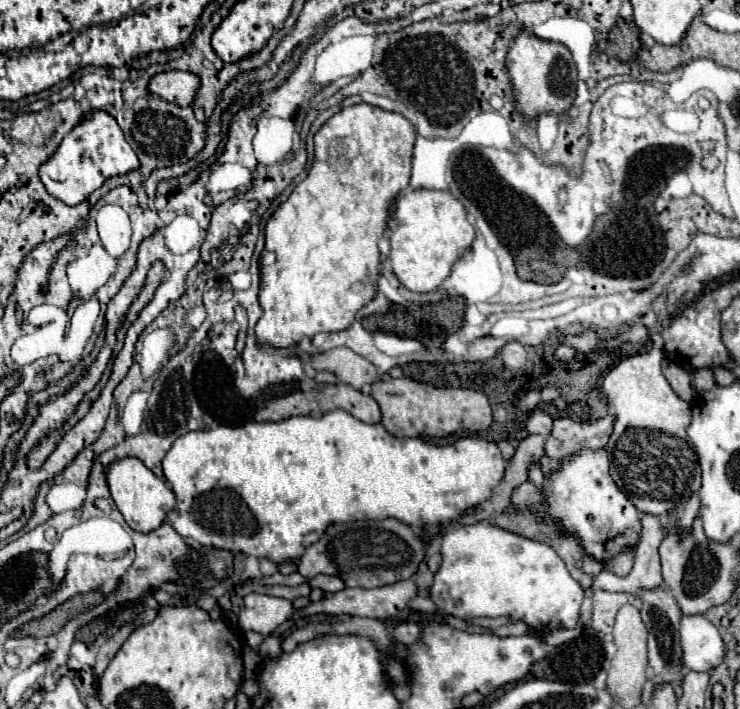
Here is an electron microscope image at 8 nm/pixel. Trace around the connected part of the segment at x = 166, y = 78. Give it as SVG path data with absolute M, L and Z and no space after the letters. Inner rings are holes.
M182 70L158 72L150 78L148 88L152 94L160 96L166 102L186 106L194 98L194 92L198 88L198 76Z

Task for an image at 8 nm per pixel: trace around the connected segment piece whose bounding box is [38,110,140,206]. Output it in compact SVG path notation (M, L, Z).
M92 110L86 118L82 118L70 134L64 136L56 152L40 166L38 174L48 194L62 200L68 206L74 206L88 198L90 192L100 188L106 178L116 174L126 174L138 168L138 156L130 148L124 138L122 128L116 118L104 110Z

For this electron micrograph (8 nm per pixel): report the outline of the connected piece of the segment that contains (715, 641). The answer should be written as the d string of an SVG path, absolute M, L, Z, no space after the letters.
M682 616L680 620L682 664L688 670L706 672L724 658L724 644L714 624L704 616Z

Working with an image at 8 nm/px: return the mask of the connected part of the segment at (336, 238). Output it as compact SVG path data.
M358 104L358 106L348 106L342 108L338 114L334 114L314 136L314 162L312 168L308 172L308 176L292 190L292 194L288 196L288 200L284 200L276 212L270 216L268 224L266 224L266 250L276 252L276 262L270 266L262 266L260 268L260 304L262 304L262 318L256 324L256 338L258 342L266 342L270 346L292 346L296 342L302 340L302 336L314 336L316 332L338 332L344 330L352 324L354 314L358 308L362 308L366 302L372 300L374 292L376 292L376 276L378 276L378 242L386 230L386 218L390 214L390 206L392 200L406 190L408 182L410 182L410 160L412 160L412 146L416 140L416 130L414 124L402 116L400 112L388 112L382 110L378 106L370 106L370 104Z

